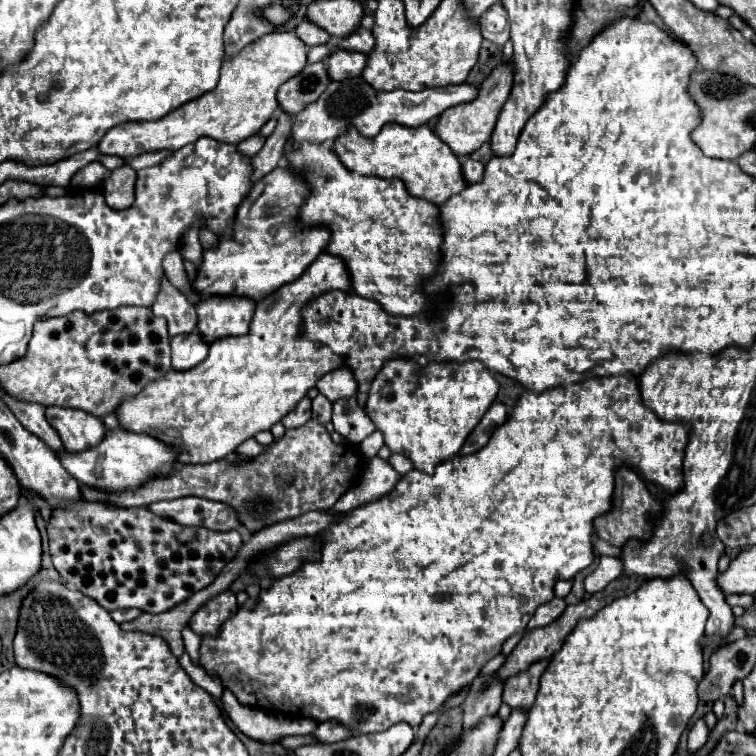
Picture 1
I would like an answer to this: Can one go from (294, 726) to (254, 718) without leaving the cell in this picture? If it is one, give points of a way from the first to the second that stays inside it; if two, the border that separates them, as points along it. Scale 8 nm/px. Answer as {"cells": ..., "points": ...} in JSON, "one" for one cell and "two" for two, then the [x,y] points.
{"cells":"one","points":[[274,727]]}

